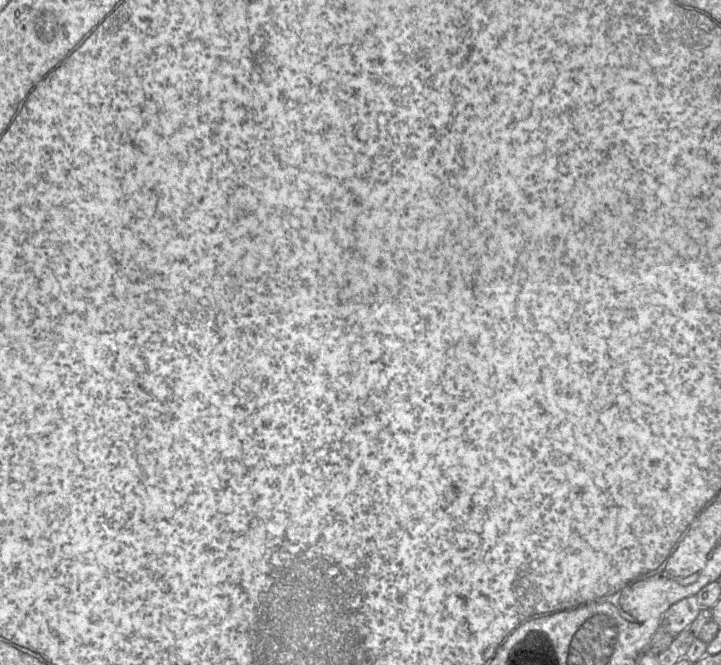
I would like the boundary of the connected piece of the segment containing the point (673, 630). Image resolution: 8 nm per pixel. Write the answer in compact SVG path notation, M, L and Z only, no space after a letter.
M695 595L679 600L670 606L661 618L659 629L677 636L696 619L701 606Z

